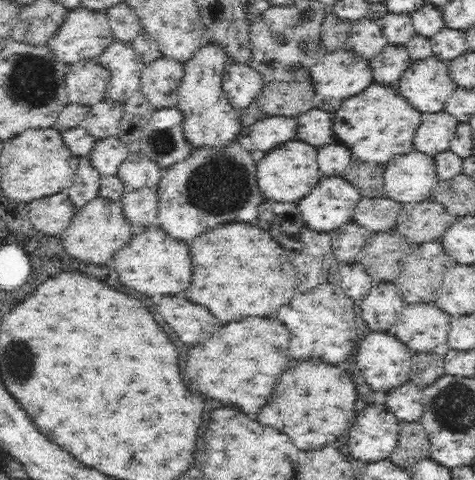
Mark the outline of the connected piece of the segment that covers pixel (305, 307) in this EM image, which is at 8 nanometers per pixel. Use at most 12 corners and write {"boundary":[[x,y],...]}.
{"boundary":[[296,203],[258,224],[290,252],[296,294],[278,310],[290,358],[332,366],[359,339],[329,233]]}

